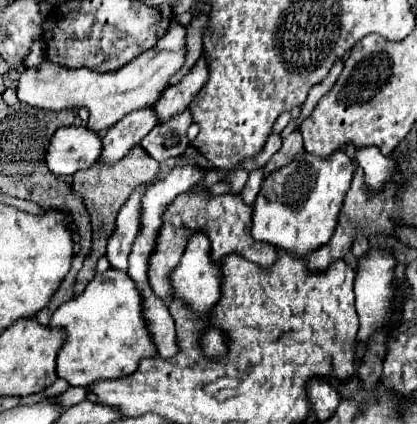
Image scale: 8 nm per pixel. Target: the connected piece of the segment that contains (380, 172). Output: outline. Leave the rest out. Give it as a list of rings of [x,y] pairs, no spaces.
[[[379,147],[359,149],[357,161],[359,161],[359,167],[365,171],[367,189],[373,189],[373,191],[379,191],[383,187],[383,183],[389,181],[395,173],[393,161],[389,161],[389,157],[381,155]]]

